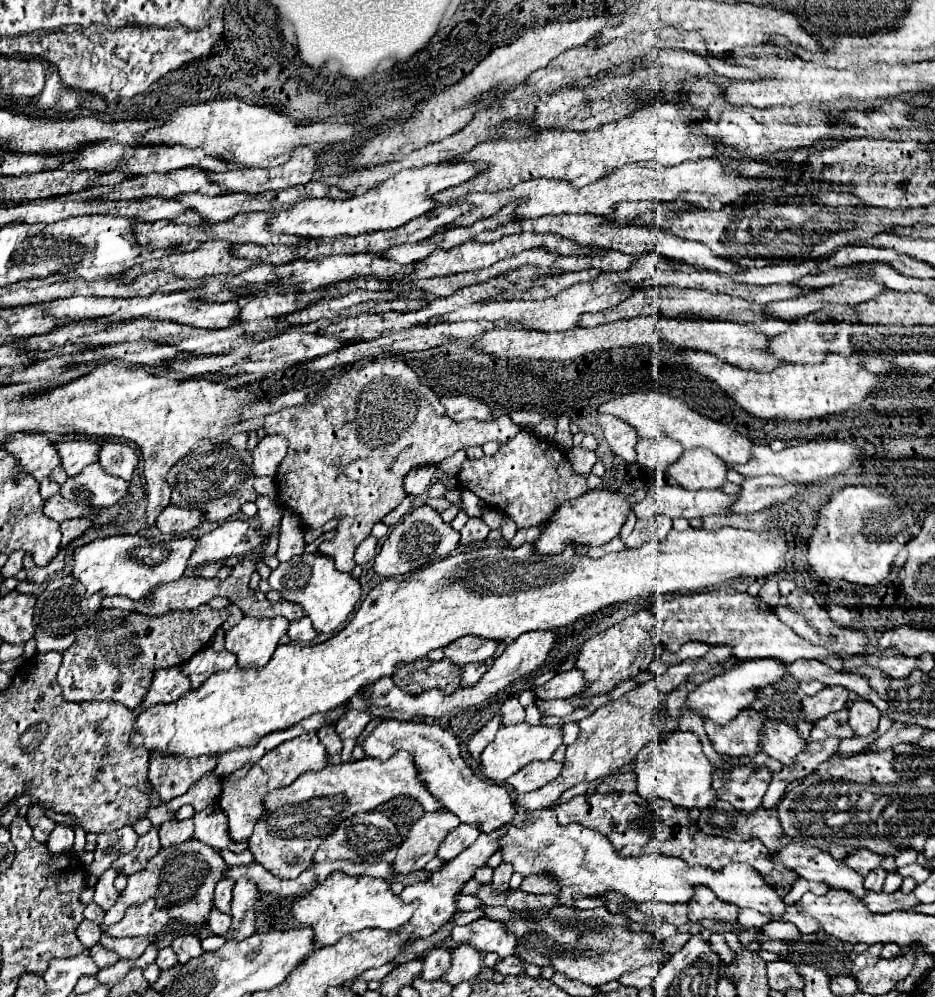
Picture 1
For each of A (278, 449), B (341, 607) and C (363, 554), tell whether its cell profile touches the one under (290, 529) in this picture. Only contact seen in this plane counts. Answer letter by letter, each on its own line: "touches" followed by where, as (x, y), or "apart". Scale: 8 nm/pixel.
A: apart
B: touches (291, 558)
C: apart

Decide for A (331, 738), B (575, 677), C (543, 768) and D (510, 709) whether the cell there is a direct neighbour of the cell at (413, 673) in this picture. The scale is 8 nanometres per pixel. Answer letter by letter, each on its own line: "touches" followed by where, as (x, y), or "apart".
A: apart
B: apart
C: apart
D: apart

